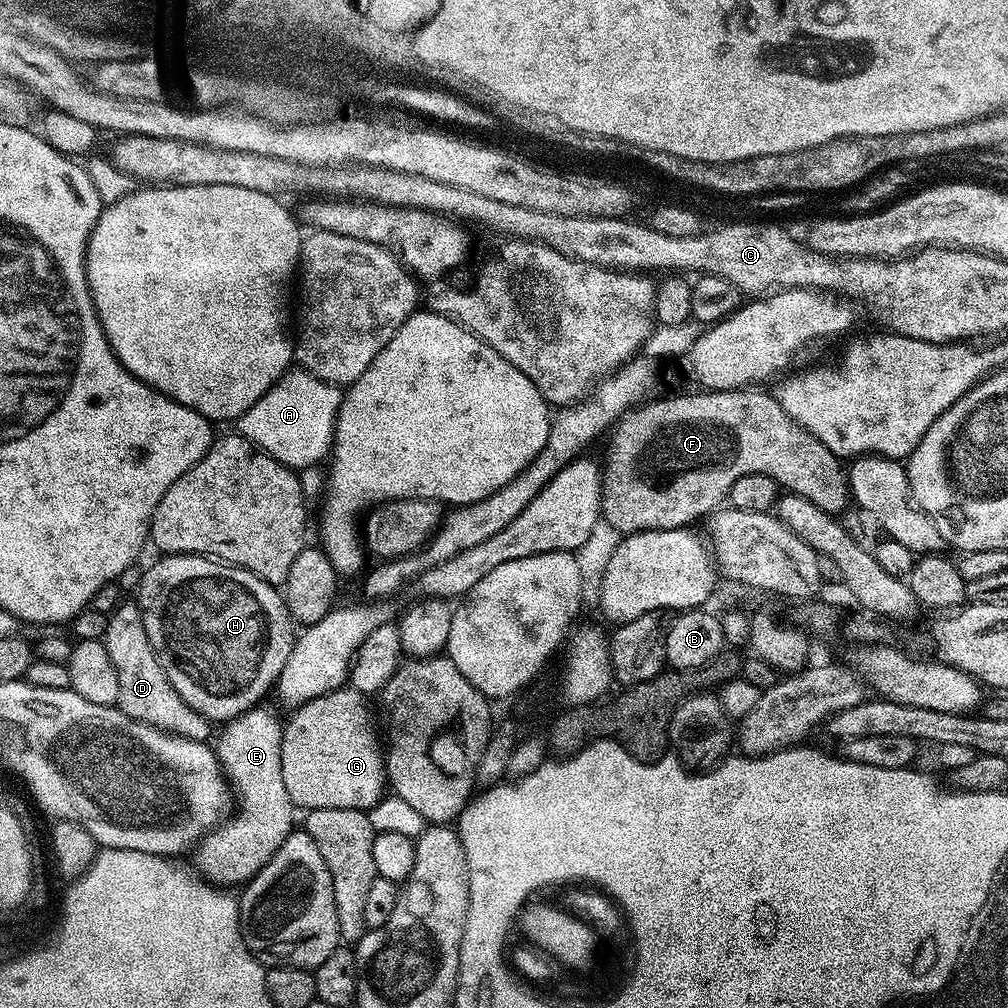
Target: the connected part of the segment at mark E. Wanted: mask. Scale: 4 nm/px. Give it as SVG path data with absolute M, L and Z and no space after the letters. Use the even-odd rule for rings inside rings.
M265 706L249 708L240 716L227 721L220 732L220 741L214 744L214 751L220 759L220 763L226 773L227 779L234 787L235 795L238 797L238 804L242 808L240 817L233 824L228 825L224 830L219 829L211 835L202 846L204 848L204 868L202 872L209 881L220 886L232 886L228 884L241 885L252 877L257 876L270 858L286 842L286 838L294 831L292 824L292 813L294 807L290 795L286 792L285 783L282 782L282 736L284 724Z

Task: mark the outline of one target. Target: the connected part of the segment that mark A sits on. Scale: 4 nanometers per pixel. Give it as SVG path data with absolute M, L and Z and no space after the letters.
M296 366L285 372L277 384L270 386L270 390L266 390L266 394L262 394L262 398L258 398L258 402L254 402L254 406L235 421L234 428L285 468L312 468L319 460L329 459L341 401L342 392L337 385L319 380L314 374Z

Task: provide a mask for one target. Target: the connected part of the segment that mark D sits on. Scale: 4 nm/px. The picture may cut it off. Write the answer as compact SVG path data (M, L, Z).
M139 603L118 605L104 628L102 639L106 646L106 654L110 654L110 662L114 662L118 670L116 704L127 716L182 738L202 741L209 739L208 735L211 734L213 725L198 710L182 702L182 694L178 694L178 690L170 686L170 678L166 678L156 652L150 646Z

